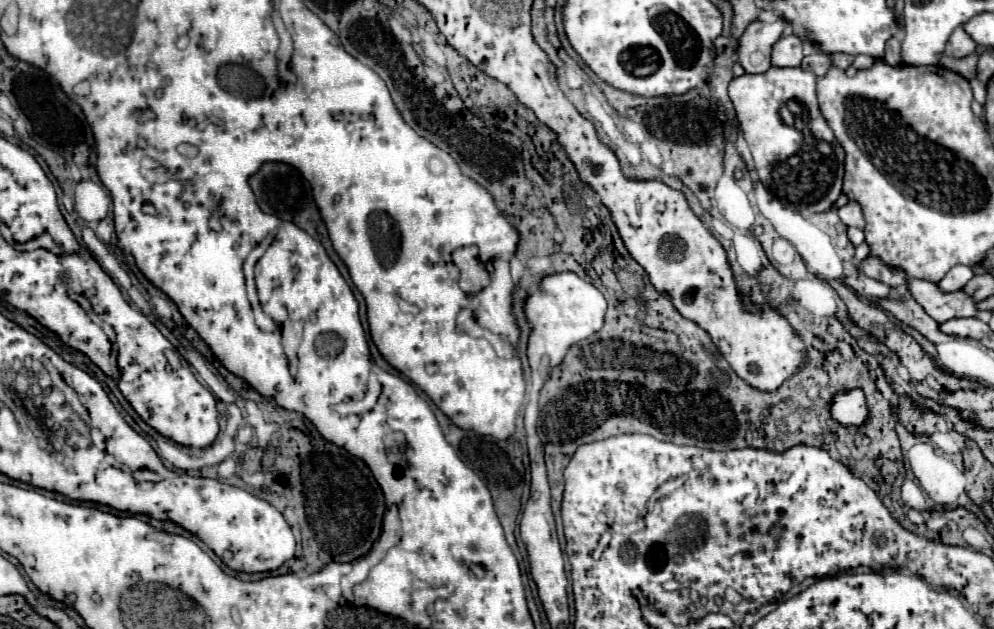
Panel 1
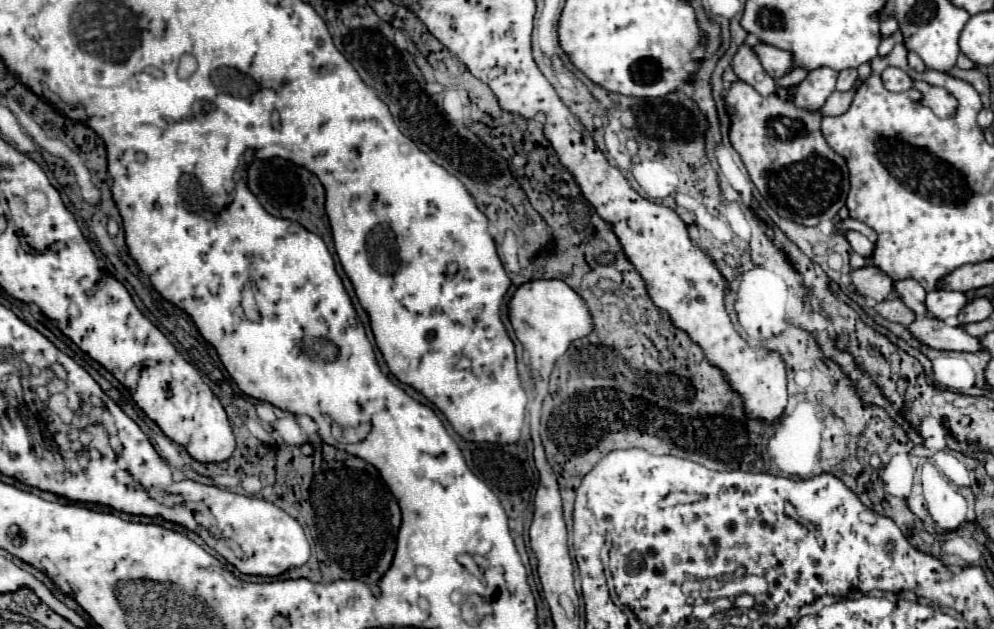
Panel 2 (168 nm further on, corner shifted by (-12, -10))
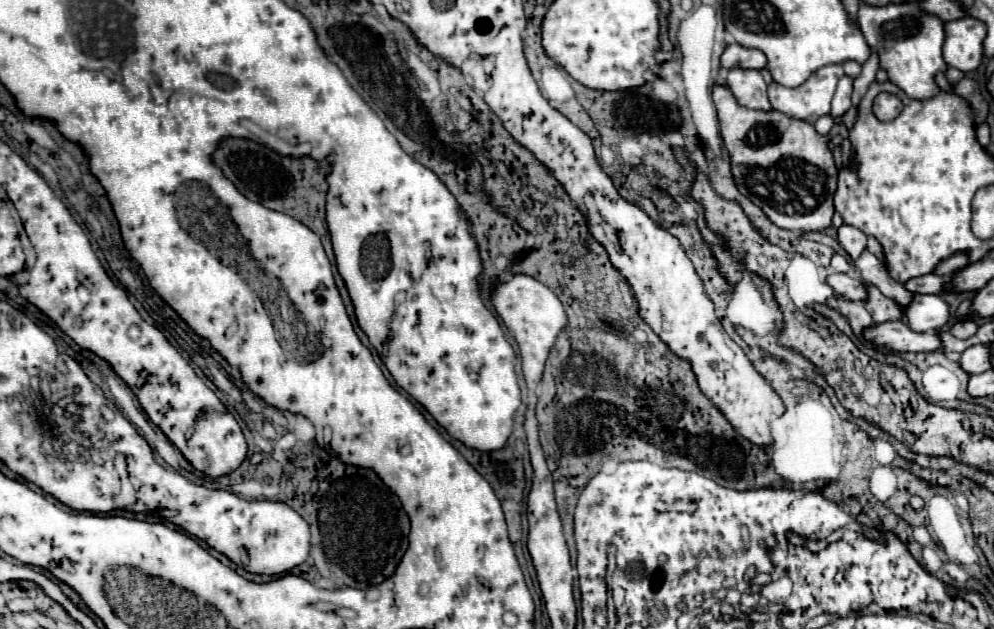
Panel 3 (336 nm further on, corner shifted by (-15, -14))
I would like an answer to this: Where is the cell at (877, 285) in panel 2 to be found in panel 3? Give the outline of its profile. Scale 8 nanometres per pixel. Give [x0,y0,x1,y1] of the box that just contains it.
[827,273,867,301]

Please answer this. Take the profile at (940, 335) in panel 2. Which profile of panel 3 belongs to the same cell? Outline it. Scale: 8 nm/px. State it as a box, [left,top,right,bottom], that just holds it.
[863,321,941,351]

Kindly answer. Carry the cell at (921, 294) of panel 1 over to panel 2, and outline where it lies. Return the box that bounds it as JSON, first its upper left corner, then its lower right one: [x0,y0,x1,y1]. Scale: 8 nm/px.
[894,279,926,315]

